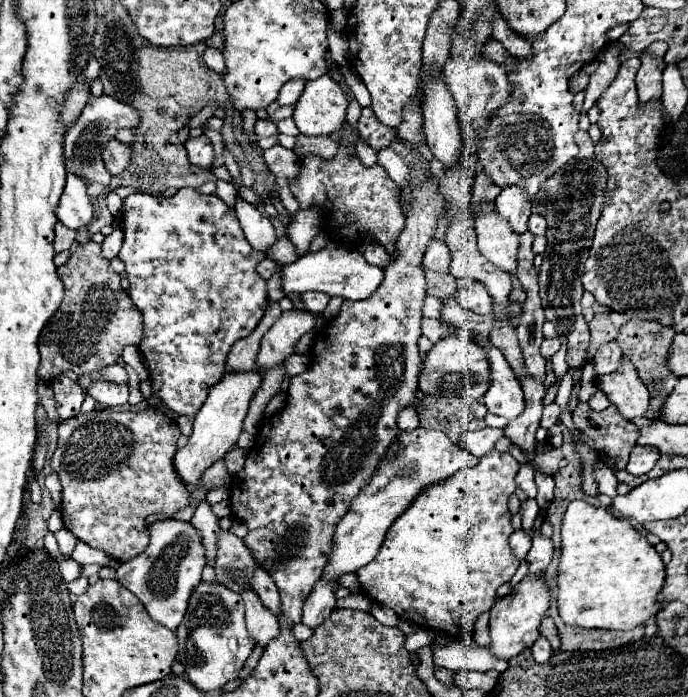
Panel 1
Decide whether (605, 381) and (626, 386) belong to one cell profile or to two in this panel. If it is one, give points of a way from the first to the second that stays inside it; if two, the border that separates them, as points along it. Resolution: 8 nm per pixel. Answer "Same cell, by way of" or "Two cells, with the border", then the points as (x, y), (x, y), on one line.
Same cell, by way of (615, 386)

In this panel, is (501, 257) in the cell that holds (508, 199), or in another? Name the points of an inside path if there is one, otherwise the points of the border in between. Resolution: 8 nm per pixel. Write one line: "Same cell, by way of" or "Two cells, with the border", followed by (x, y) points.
Two cells, with the border (494, 205), (496, 213), (502, 219), (505, 219), (508, 222), (508, 225), (511, 227), (511, 230), (517, 236), (519, 236)

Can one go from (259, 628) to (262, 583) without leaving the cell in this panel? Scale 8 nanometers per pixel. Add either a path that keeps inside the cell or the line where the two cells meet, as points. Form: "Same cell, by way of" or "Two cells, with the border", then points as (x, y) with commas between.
Two cells, with the border (253, 590), (258, 594), (260, 601), (262, 601), (262, 603), (271, 611), (271, 614), (274, 614), (280, 620)

